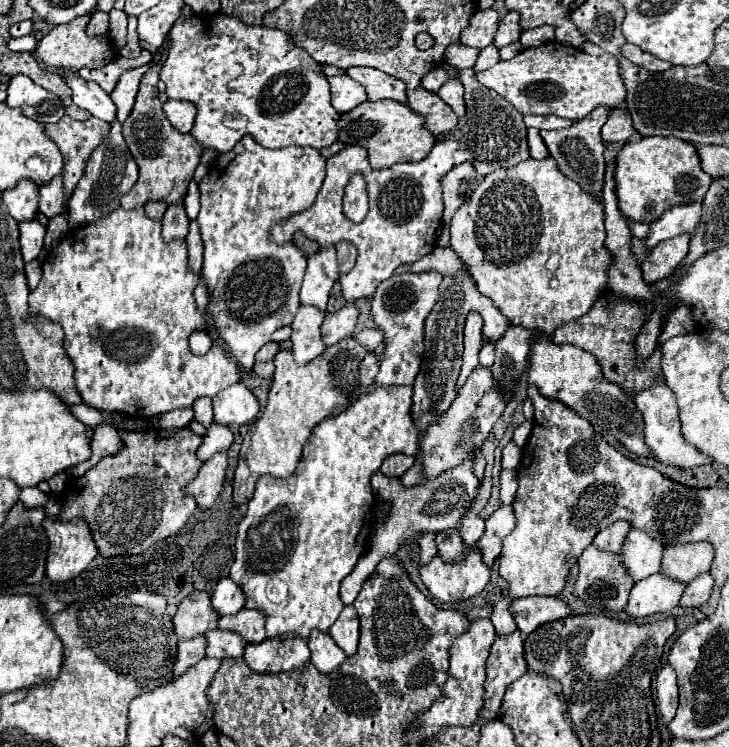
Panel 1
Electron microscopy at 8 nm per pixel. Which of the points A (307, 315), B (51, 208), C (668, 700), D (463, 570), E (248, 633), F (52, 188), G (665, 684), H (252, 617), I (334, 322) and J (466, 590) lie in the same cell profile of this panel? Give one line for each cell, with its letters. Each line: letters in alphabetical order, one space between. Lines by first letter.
A
B F
C G
D J
E H
I

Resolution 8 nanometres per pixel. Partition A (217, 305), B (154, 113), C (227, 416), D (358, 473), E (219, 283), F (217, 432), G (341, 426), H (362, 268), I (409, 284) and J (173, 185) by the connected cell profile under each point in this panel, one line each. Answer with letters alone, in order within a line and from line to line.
A E
B J
C
D G
F
H
I

